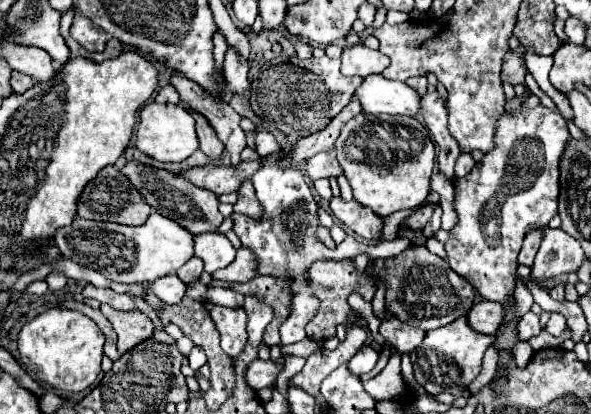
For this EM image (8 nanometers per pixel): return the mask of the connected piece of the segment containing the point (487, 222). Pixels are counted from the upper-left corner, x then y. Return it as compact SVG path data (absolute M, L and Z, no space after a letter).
M539 105L535 109L529 109L529 111L515 111L513 115L507 115L503 113L501 119L499 119L499 125L497 125L497 133L495 133L495 149L491 153L487 153L481 161L481 165L477 163L473 167L473 171L469 175L465 175L463 179L457 179L455 181L455 209L457 209L457 215L459 215L459 225L449 233L451 239L445 243L445 249L447 249L447 261L449 265L455 269L455 273L459 273L463 279L467 279L483 299L487 301L505 301L505 297L509 293L513 293L515 289L515 269L517 269L517 253L521 249L521 241L525 237L525 233L529 229L539 229L539 227L545 227L549 223L549 219L557 213L557 197L559 197L559 157L565 149L565 143L569 139L569 129L567 129L567 123L565 119L559 115L559 113L553 113L549 111L547 107Z

